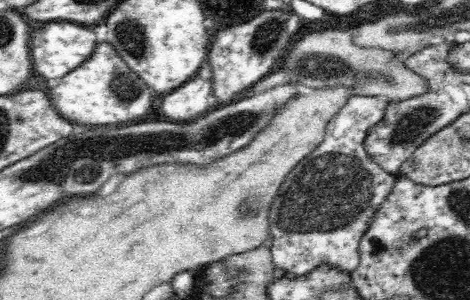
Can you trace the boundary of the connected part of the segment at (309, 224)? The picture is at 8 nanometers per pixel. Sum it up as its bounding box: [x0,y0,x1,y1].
[267,94,400,275]

